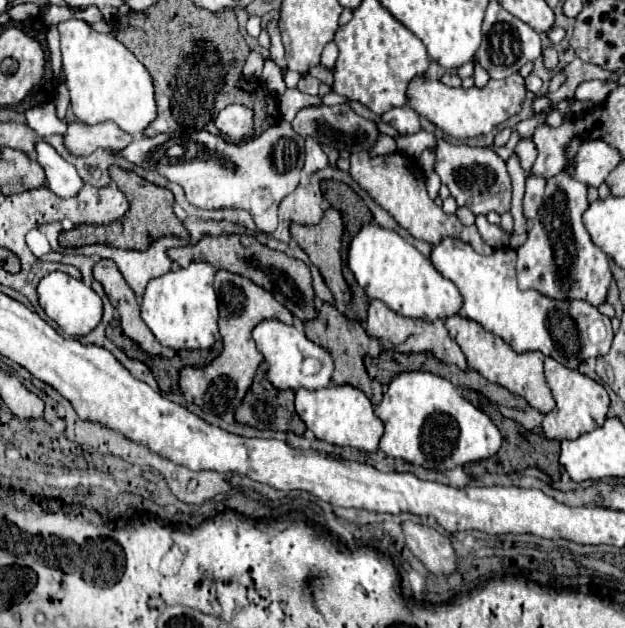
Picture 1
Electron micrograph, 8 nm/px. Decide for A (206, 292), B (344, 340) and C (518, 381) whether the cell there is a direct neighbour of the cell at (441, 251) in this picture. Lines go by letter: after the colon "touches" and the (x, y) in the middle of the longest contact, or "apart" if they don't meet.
A: apart
B: apart
C: touches (500, 336)

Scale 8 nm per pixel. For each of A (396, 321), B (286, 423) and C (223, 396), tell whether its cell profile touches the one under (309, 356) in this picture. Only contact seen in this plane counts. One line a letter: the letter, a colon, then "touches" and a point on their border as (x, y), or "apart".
A: apart
B: touches (272, 383)
C: touches (256, 325)

